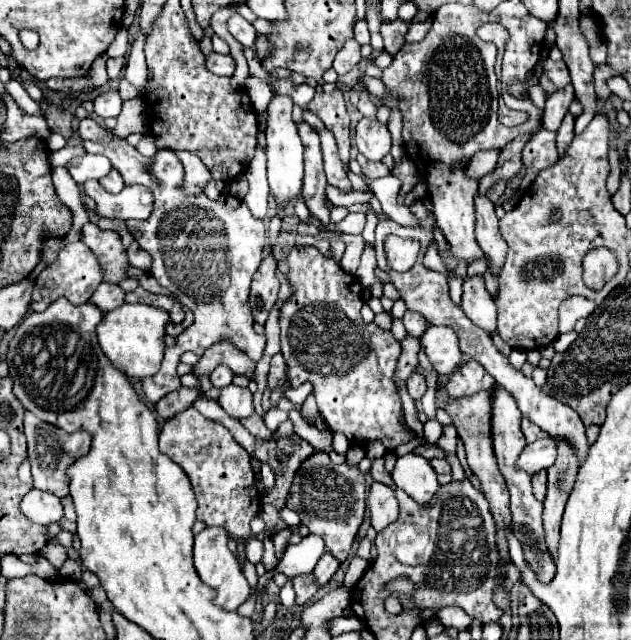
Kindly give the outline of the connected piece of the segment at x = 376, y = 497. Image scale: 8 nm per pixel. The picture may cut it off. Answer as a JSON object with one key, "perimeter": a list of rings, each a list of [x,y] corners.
{"perimeter":[[[373,481],[369,487],[369,497],[367,497],[367,507],[371,513],[371,525],[381,531],[385,529],[389,523],[393,523],[397,519],[397,499],[395,499],[395,491],[379,481]]]}

